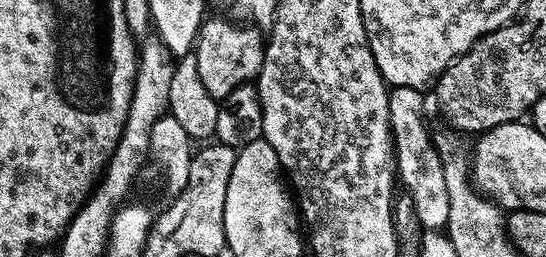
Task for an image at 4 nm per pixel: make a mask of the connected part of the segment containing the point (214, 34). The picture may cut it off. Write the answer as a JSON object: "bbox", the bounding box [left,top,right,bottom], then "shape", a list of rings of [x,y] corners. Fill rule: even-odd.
{"bbox":[194,18,265,101],"shape":[[[205,18],[200,25],[200,34],[194,44],[194,56],[198,73],[206,89],[218,101],[223,101],[234,89],[243,83],[255,80],[264,65],[265,36],[260,36],[256,27],[243,27],[228,19]]]}

